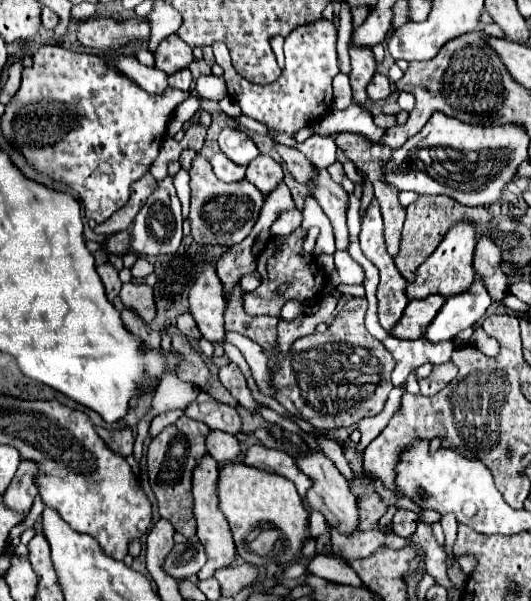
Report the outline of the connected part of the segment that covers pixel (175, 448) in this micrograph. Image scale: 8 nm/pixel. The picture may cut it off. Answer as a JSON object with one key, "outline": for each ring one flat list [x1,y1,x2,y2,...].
{"outline":[[187,415,179,417,175,425,165,427,155,439,149,443,147,451,147,473,149,485,157,497,159,515,169,519,177,533,185,535,187,539,195,537,195,517,193,517,193,497,191,497,191,477,199,461,207,455,205,437,211,429,205,423,193,421]]}

